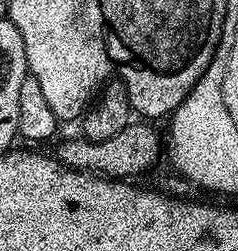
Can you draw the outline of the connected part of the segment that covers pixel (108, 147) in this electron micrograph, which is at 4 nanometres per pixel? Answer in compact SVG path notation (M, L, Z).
M132 121L125 129L121 129L121 133L113 133L113 137L105 141L82 137L67 139L60 145L57 158L75 171L89 171L92 175L102 175L104 179L127 181L135 177L131 175L145 174L158 161L159 151L161 155L164 150L164 140L161 135L159 139L159 131L155 127L158 126L151 121Z

